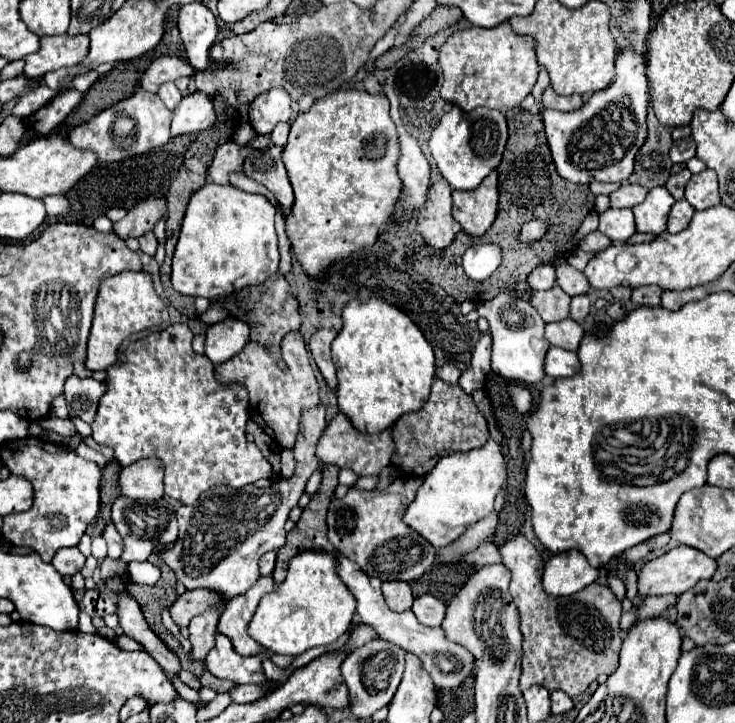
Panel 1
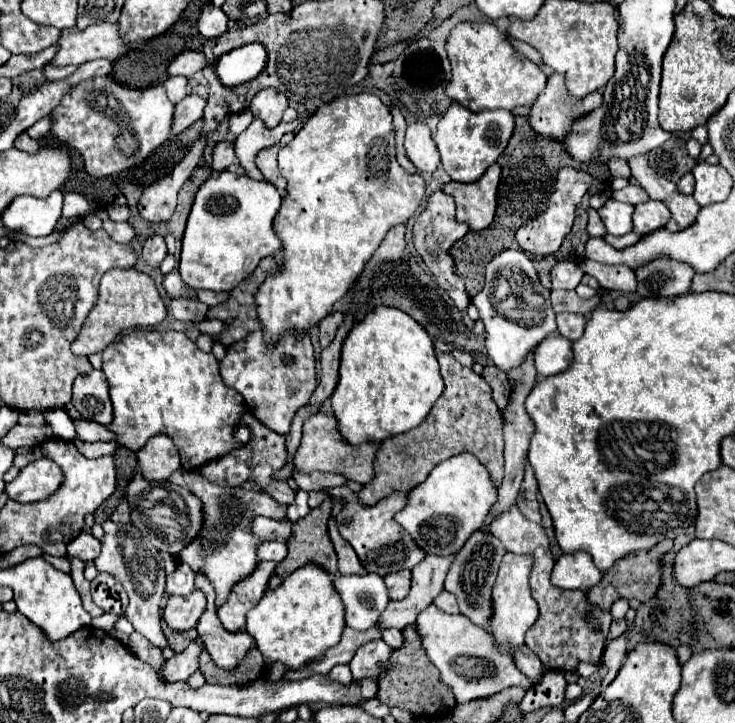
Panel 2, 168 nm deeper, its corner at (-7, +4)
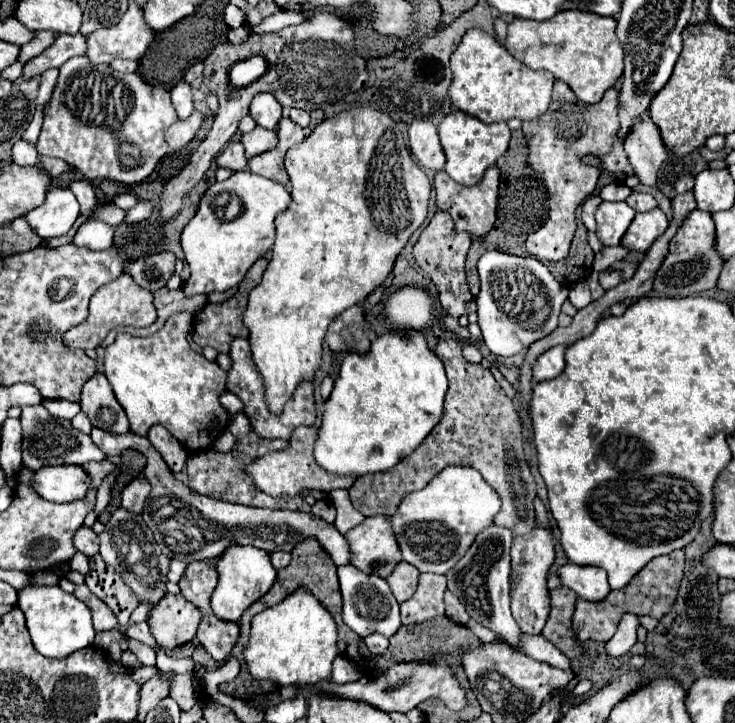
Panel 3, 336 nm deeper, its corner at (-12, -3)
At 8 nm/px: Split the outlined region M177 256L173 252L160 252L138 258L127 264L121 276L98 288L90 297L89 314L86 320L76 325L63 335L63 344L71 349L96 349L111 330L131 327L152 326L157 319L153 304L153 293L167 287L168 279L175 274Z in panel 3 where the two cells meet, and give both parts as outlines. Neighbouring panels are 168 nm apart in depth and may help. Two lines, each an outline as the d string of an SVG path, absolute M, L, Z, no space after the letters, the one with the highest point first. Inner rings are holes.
M160 252L138 258L127 264L125 272L129 273L134 282L149 292L156 293L167 287L168 279L175 274L177 256L173 252Z
M125 272L105 286L98 288L90 297L89 314L86 320L76 325L63 335L63 344L71 349L96 349L111 330L131 327L152 326L157 319L156 308L153 304L153 293L138 286L132 276Z

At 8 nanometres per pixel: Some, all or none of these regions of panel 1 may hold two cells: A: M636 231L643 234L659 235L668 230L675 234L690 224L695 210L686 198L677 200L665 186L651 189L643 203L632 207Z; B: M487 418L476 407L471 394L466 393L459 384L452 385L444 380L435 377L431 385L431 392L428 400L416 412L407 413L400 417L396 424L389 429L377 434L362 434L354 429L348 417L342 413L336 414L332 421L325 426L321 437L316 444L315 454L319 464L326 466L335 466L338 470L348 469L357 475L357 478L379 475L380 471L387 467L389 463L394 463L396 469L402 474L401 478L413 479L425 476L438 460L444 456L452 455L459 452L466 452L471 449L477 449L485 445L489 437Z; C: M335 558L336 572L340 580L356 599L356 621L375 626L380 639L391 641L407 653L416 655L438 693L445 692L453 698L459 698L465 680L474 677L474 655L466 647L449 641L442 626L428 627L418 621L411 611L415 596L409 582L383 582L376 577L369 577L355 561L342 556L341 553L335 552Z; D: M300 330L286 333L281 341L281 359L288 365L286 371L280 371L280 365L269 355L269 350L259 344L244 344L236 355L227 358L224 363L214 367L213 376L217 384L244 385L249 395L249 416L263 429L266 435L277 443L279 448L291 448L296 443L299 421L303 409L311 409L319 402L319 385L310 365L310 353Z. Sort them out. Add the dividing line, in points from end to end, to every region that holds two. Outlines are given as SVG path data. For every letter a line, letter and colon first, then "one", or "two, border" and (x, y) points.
A: two, border (677, 200), (667, 213), (667, 229)
B: two, border (391, 428), (390, 437), (393, 446), (390, 457), (391, 461)
C: two, border (383, 582), (380, 585), (380, 590), (384, 602), (392, 610), (410, 610)
D: one

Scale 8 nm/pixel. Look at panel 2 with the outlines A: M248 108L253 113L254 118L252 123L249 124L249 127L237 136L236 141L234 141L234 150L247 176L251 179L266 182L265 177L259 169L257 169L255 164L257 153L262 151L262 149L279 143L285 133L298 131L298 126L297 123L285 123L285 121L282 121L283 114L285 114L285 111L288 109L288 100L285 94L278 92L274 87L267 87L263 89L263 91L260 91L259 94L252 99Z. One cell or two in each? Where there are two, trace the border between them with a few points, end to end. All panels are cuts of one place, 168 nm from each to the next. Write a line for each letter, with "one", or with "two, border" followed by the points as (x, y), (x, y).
A: two, border (254, 117), (258, 117), (269, 127), (274, 126), (281, 119)

